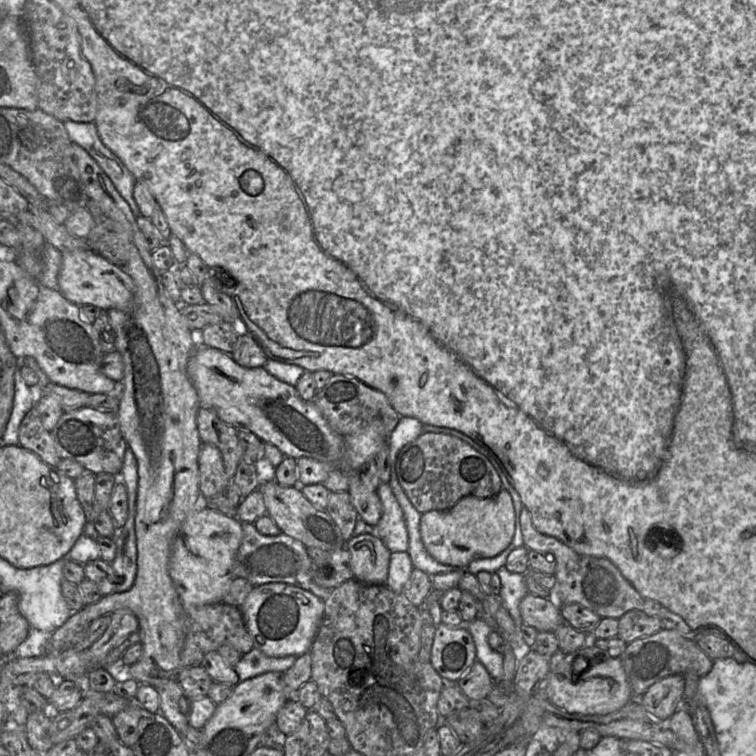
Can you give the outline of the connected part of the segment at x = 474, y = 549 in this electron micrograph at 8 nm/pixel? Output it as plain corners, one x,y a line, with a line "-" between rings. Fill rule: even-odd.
505,489
493,497
467,496
448,510
431,510
421,514
420,535
427,552
436,561
458,568
467,568
475,560
500,554
510,545
514,533
514,506

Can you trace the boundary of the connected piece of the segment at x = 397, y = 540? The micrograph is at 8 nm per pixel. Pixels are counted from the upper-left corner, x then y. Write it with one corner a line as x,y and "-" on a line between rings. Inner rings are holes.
380,484
376,492
382,504
382,516
375,526
376,534
391,553
407,552
409,538
406,522
390,484

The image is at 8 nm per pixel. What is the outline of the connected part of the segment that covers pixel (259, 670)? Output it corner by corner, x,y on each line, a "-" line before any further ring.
253,647
248,653
242,655
234,667
240,681
254,678
266,672
284,673
296,661
297,656
271,657
260,649

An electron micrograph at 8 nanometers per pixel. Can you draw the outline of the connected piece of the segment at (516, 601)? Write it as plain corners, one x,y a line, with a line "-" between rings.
505,567
499,568
497,574
501,582
501,589
498,596
516,626
520,628
523,622
519,605
524,596
529,593
524,576
519,573
512,573

